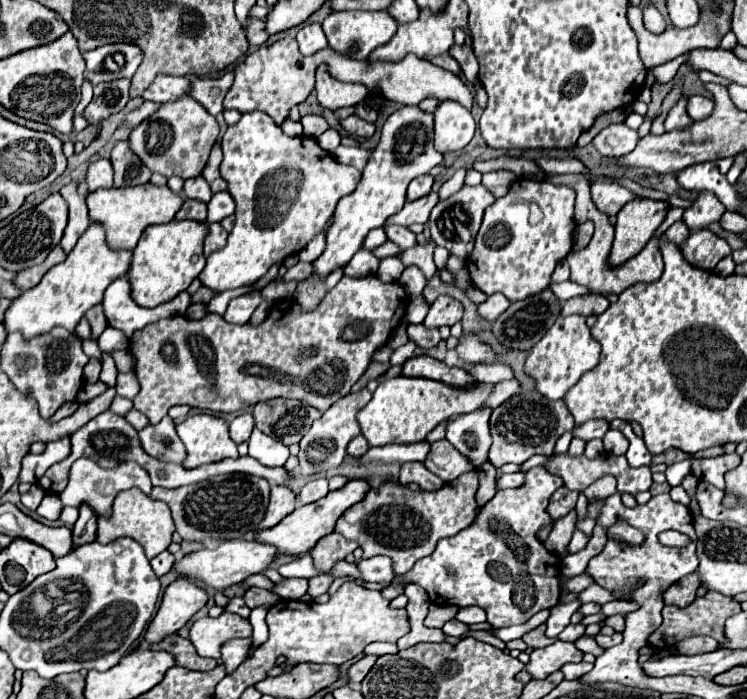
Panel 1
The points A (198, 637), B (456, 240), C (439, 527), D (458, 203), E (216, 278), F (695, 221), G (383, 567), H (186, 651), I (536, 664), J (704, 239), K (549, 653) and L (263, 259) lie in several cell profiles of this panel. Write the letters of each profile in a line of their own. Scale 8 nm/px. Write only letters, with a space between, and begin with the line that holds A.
A
B D
C
E L
F
G
H
I K
J

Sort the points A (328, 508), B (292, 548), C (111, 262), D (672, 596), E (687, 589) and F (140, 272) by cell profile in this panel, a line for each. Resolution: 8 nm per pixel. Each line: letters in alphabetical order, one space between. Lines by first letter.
A B
C
D E
F

